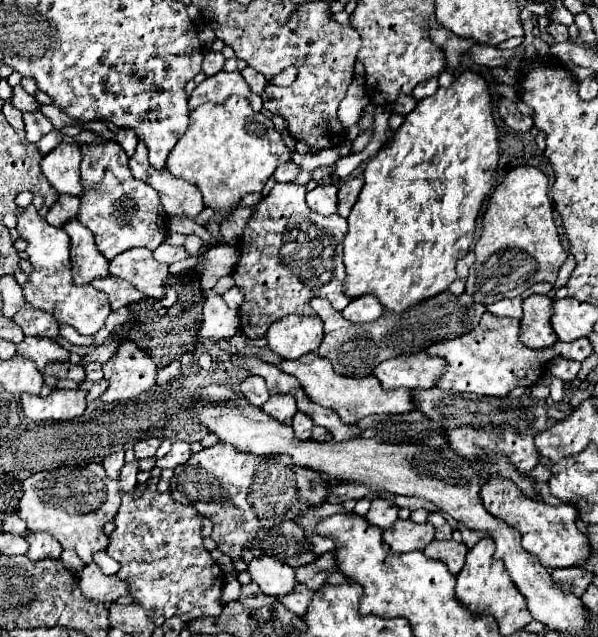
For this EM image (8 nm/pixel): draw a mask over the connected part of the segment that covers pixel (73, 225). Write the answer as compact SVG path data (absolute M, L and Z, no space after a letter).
M71 218L63 230L71 238L71 264L73 264L73 282L89 284L93 278L107 276L109 262L107 258L97 250L93 234L81 226L77 218Z

